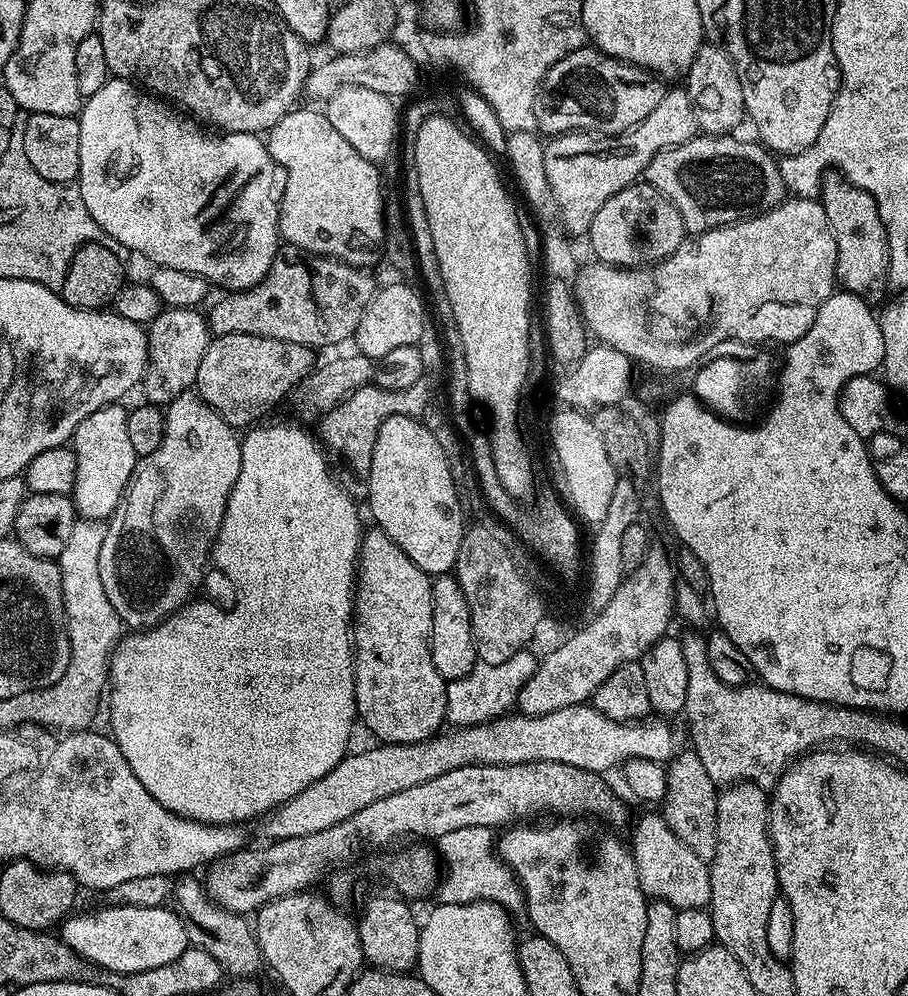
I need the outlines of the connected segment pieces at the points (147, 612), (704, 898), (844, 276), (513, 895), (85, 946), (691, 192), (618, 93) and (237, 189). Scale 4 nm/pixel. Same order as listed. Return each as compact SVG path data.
M191 391L183 392L178 398L174 398L167 404L164 412L164 437L162 442L158 446L158 450L154 450L154 454L141 456L137 459L136 468L132 472L132 477L128 479L128 485L122 494L122 498L106 521L106 538L102 538L102 550L98 554L98 574L102 574L102 587L106 589L106 598L110 598L110 606L114 606L121 625L128 627L129 624L129 629L132 630L154 628L197 595L196 587L204 580L204 567L209 567L209 556L212 545L216 543L216 535L224 517L228 495L238 478L240 459L242 458L240 441L241 437L238 435L237 429L227 424L206 401L200 399L199 395L193 394Z
M648 810L636 824L632 832L630 847L636 859L638 882L642 886L649 901L661 900L670 902L678 910L681 908L708 908L712 903L710 894L709 865L670 826L664 821L663 815L656 810Z
M828 174L823 177L818 193L820 205L826 210L826 218L832 227L836 243L836 279L839 287L845 292L852 292L869 302L883 301L884 291L889 291L888 283L888 246L886 227L879 217L878 206L874 198L866 190L856 187L840 174Z
M462 826L462 830L450 830L450 834L441 836L438 841L438 856L443 867L444 864L448 867L448 873L445 876L443 873L438 884L439 903L469 904L475 900L490 900L493 904L501 904L512 914L516 914L516 911L524 908L524 893L512 869L500 859L497 849L494 847L493 829L486 826Z
M113 907L110 914L112 920L72 920L63 921L58 935L70 950L77 952L83 960L97 964L111 972L122 974L138 974L138 970L155 970L158 966L166 966L188 944L188 935L184 929L184 921L175 911L167 907L128 908Z
M697 134L684 144L680 144L677 148L667 148L658 154L654 154L654 158L650 158L650 162L644 167L643 179L652 187L659 190L671 204L678 210L678 214L684 223L684 231L688 234L699 234L708 232L711 228L720 228L724 224L735 224L737 220L747 220L750 216L759 216L762 212L769 212L774 206L778 206L781 200L785 199L786 189L782 182L782 174L780 173L779 163L774 159L773 153L759 143L751 144L748 140L735 140L735 135L727 136L709 136L707 134Z
M585 46L554 62L542 78L534 98L536 125L540 132L547 134L590 132L619 136L650 118L665 91L666 84L661 77L626 60L607 56L595 46Z
M109 78L93 96L83 101L78 113L80 122L80 141L78 142L78 154L80 155L80 175L78 187L80 197L94 222L102 230L106 230L111 237L118 239L129 248L132 254L137 256L149 256L156 266L170 266L178 270L186 270L198 274L209 285L216 284L220 290L228 292L240 292L244 288L253 288L262 277L270 270L270 266L276 257L276 249L282 243L280 234L280 199L286 190L286 170L268 152L267 143L255 132L226 132L213 134L205 130L199 121L191 115L180 111L171 103L141 90L131 80Z

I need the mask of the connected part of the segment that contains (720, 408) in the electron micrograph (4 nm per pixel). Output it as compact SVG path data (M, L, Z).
M715 356L705 359L695 369L696 377L692 380L691 391L705 408L711 408L717 416L729 422L740 422L743 416L754 415L764 403L767 405L773 399L778 384L775 363L749 364L746 358L735 360L732 356Z

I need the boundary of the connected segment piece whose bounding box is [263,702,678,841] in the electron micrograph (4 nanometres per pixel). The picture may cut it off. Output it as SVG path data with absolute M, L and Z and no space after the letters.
M588 702L541 716L512 715L505 714L485 724L460 726L449 736L437 734L417 744L381 743L376 746L380 748L353 751L338 766L334 766L334 770L318 778L318 782L306 786L306 790L267 813L263 821L267 839L285 840L318 834L318 830L326 830L348 820L378 798L390 798L390 794L430 782L430 778L458 770L458 766L525 764L545 760L608 774L611 768L619 769L627 760L668 762L678 751L676 736L668 725L671 723L664 718L645 718L635 722L611 720Z

